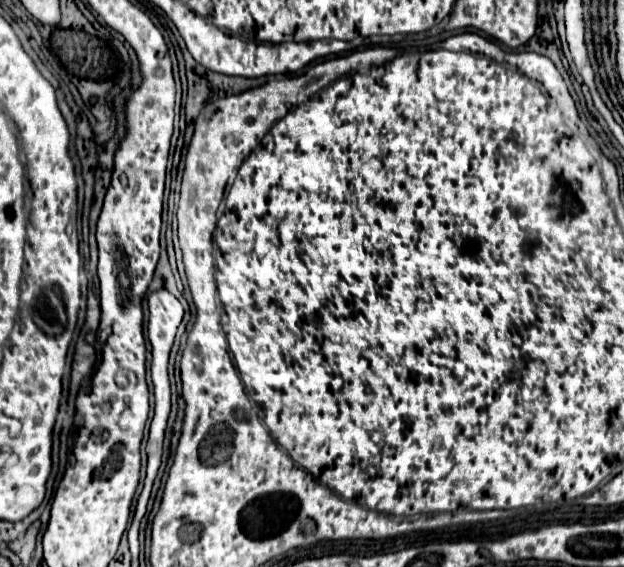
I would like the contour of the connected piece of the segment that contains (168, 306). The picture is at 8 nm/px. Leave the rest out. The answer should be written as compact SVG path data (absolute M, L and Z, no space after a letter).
M160 290L160 292L152 292L148 296L148 306L150 306L150 324L148 324L148 338L152 342L152 368L150 368L150 374L152 374L152 384L154 384L154 396L156 396L156 406L154 406L154 418L152 418L152 424L150 424L150 438L148 438L148 444L146 444L146 454L148 454L148 472L146 472L146 480L144 480L144 490L138 498L138 506L136 506L136 512L134 512L134 520L132 520L132 528L130 528L130 538L128 540L138 540L138 526L140 526L143 517L147 511L148 500L150 500L150 492L152 492L152 484L154 484L154 478L158 474L158 468L160 468L160 462L162 462L162 444L164 444L164 432L166 432L166 426L168 426L168 416L170 416L170 410L172 410L172 402L170 402L170 380L168 380L168 354L170 354L170 348L174 344L174 336L176 336L176 330L182 322L182 316L184 316L184 308L182 304L178 302L176 296L172 296L170 292L166 290Z

